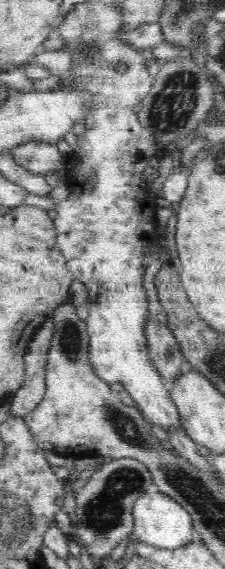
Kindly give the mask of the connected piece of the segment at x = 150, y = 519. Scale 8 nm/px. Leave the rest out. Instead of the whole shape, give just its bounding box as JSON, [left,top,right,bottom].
[133,489,194,549]

